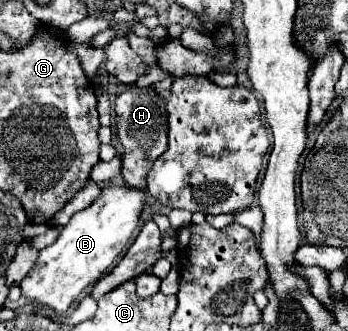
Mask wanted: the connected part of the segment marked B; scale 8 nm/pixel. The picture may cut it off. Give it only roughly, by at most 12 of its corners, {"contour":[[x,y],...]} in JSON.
{"contour":[[105,186],[39,252],[23,296],[59,314],[133,236],[145,190]]}

